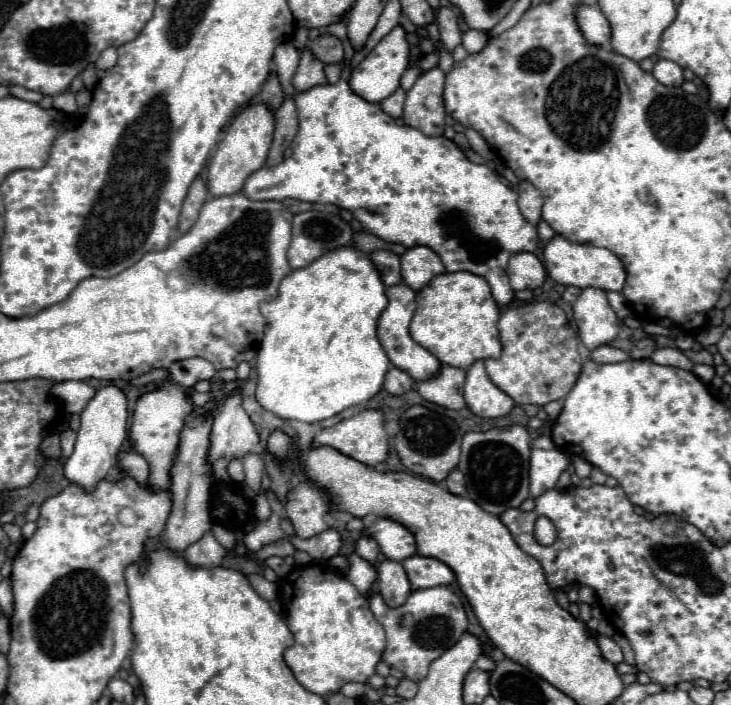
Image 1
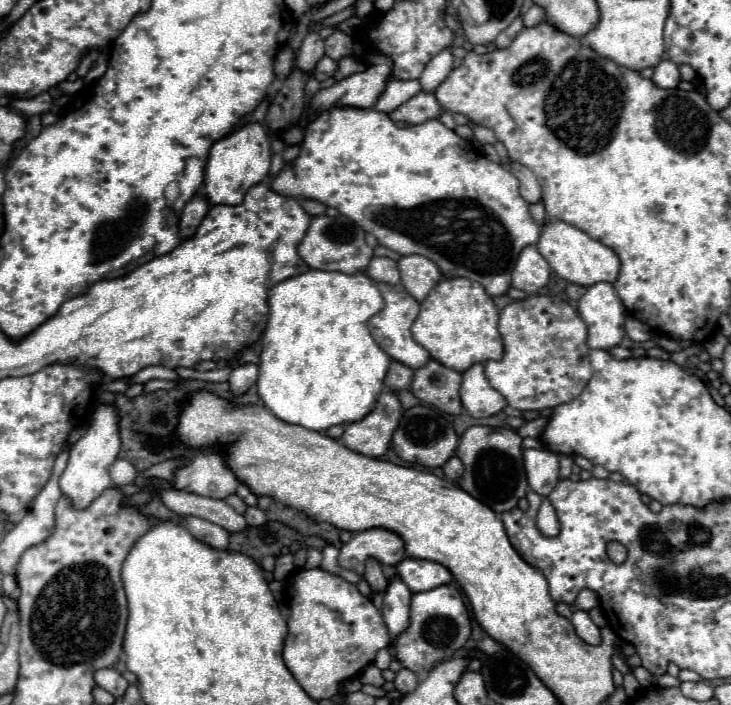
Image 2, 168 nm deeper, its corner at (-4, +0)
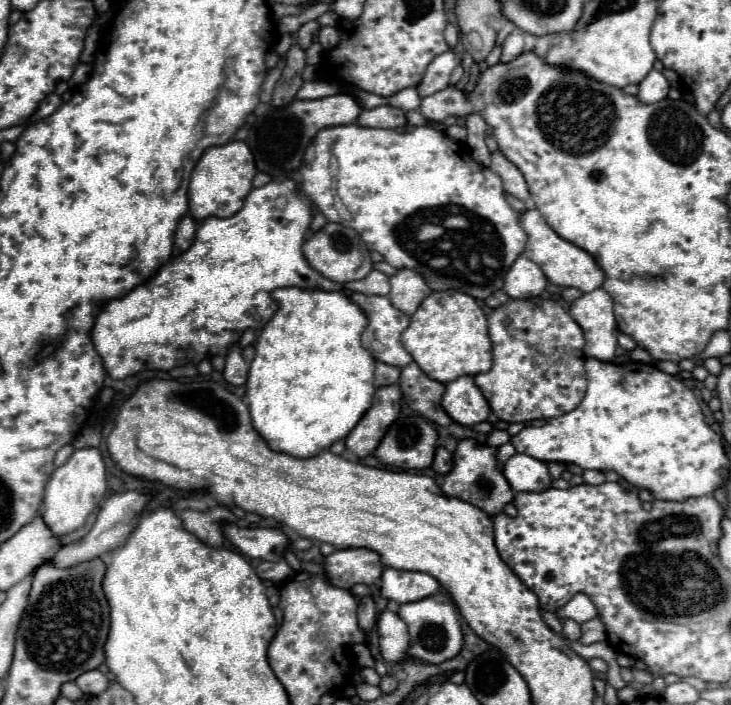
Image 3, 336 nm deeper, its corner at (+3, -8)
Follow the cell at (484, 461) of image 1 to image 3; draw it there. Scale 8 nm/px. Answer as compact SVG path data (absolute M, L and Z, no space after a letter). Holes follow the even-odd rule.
M471 438L461 440L457 444L457 450L455 450L455 466L445 476L445 480L441 484L441 490L447 496L461 498L461 500L481 508L489 516L503 512L503 506L513 500L513 490L511 490L509 482L505 482L505 476L501 472L501 466L497 462L495 452L497 452L495 448L491 448L487 444L475 444L475 440L471 440Z

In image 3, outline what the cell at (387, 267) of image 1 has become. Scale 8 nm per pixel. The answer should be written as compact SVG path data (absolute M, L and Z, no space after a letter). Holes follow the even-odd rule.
M371 270L371 274L367 278L355 280L355 282L347 282L347 284L343 284L343 288L349 290L349 292L387 296L389 294L389 278L379 270Z

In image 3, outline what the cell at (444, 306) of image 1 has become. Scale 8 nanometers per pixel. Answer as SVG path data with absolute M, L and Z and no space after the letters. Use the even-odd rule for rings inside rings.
M459 290L429 294L411 316L409 328L401 334L401 342L417 366L441 384L453 382L465 374L475 376L491 368L491 340L485 314L472 296Z

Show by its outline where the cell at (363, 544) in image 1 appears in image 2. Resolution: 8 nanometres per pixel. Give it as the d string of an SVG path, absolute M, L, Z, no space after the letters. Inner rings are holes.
M374 558L366 560L364 578L366 578L366 582L370 584L370 588L374 592L384 592L384 586L388 586L388 580L386 580L386 576L382 572L382 564L378 560L374 560Z

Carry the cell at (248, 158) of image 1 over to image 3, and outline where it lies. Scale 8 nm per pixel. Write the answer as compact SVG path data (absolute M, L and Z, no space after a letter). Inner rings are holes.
M233 140L223 146L213 146L205 150L197 166L193 168L191 182L189 182L189 216L197 222L203 222L205 218L229 218L243 206L245 194L251 190L251 182L255 176L253 156L249 154L249 148L245 142Z

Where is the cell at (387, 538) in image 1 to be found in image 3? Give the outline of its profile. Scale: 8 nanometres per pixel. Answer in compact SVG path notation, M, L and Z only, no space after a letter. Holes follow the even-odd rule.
M367 548L335 550L323 562L325 574L337 588L349 590L355 584L375 584L381 578L381 556Z

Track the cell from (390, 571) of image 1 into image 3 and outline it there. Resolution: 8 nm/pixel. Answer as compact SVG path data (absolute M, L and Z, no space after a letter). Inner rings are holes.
M387 608L379 614L377 632L379 632L381 656L387 662L403 662L407 658L409 648L409 632L405 622Z

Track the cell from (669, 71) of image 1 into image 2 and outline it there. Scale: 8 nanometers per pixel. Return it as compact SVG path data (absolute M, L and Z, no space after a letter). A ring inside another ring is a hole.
M662 60L656 68L654 68L654 76L652 82L656 82L656 86L660 88L676 88L680 84L680 72L678 66L670 60Z

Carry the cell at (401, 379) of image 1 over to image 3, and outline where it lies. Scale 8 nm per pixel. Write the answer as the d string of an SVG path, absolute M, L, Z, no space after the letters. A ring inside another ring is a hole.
M377 362L377 366L375 366L375 386L391 386L391 384L397 384L399 372L401 370L397 366L389 366L389 364Z

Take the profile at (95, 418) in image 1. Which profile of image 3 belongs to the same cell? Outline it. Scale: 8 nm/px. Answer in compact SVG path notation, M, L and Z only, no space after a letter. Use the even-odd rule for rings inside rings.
M81 448L73 452L73 456L63 466L59 466L49 478L41 506L41 518L57 538L71 534L85 524L87 516L103 500L105 492L107 492L107 480L101 452L97 448Z

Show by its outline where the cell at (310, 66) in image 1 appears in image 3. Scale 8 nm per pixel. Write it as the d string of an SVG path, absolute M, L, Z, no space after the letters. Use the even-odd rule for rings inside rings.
M311 20L311 22L303 24L299 28L299 32L297 32L297 44L301 48L309 48L311 40L313 40L313 34L317 34L317 30L319 30L319 22L317 20Z

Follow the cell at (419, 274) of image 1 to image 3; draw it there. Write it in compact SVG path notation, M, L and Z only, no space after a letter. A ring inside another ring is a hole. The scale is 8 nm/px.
M397 270L391 276L391 292L389 300L393 306L405 314L413 314L419 304L431 294L427 282L415 270Z

